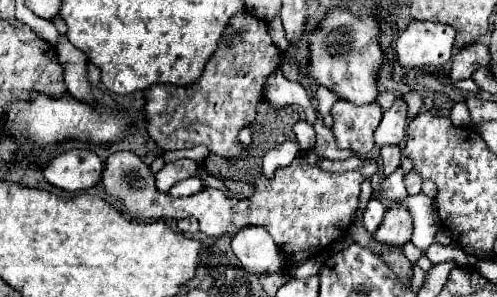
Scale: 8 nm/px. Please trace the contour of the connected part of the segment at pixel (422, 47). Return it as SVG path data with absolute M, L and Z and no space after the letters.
M411 20L407 30L397 38L397 44L395 44L399 64L403 68L425 68L425 66L441 68L449 62L449 58L453 54L453 40L455 40L455 30L447 24Z

